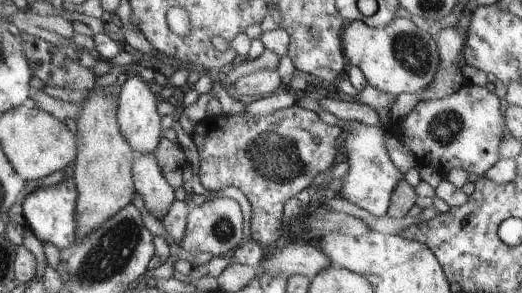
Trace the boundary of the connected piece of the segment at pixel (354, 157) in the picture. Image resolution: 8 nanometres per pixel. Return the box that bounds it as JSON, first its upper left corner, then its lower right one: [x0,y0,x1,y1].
[338,121,404,216]

